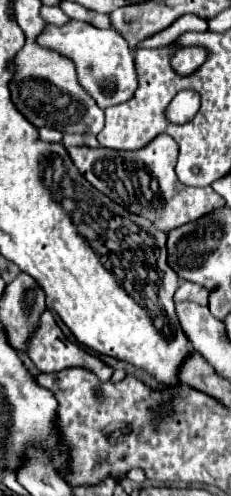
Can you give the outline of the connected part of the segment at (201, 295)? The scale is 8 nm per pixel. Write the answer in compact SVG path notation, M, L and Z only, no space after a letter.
M182 281L182 285L174 295L174 301L194 301L198 305L208 305L208 291L202 285Z

